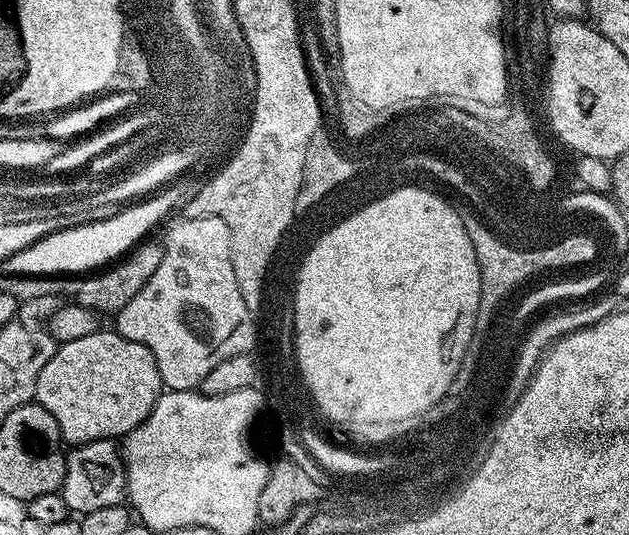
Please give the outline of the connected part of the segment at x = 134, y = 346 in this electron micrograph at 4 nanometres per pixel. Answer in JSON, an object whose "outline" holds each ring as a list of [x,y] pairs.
{"outline":[[[101,330],[57,347],[54,358],[50,358],[50,362],[42,366],[42,374],[38,374],[35,403],[54,414],[61,437],[69,445],[79,446],[95,440],[116,440],[127,436],[148,418],[160,395],[162,381],[154,354],[150,354],[146,346],[138,346],[138,342],[122,338],[115,330]]]}

